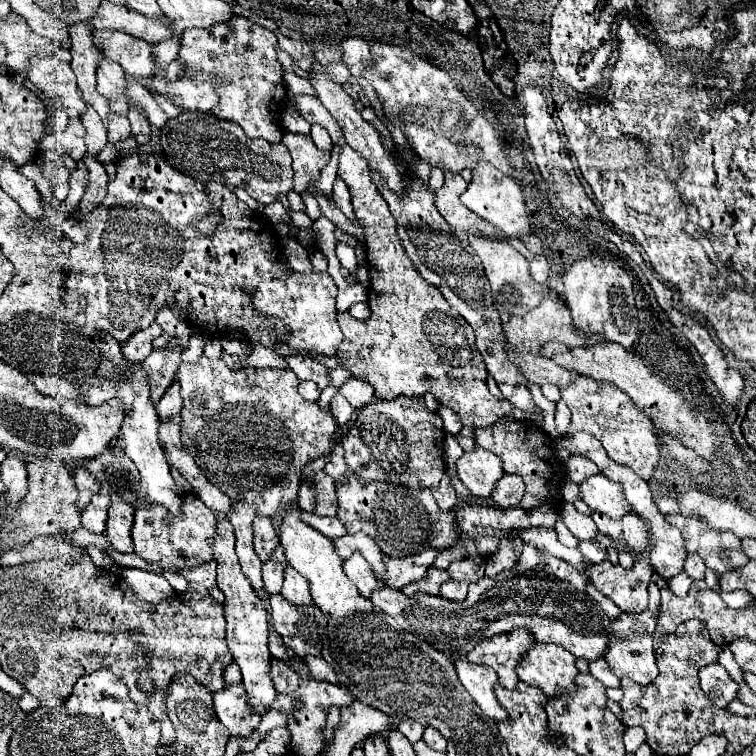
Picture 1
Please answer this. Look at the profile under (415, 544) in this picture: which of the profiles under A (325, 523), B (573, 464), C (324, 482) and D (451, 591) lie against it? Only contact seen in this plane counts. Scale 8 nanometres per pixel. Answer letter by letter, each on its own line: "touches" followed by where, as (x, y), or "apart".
A: touches (342, 523)
B: apart
C: touches (334, 490)
D: apart

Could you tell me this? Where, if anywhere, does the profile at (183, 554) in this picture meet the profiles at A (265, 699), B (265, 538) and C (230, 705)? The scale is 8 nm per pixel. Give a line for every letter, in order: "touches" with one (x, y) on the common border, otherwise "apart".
A: touches (214, 538)
B: apart
C: apart

